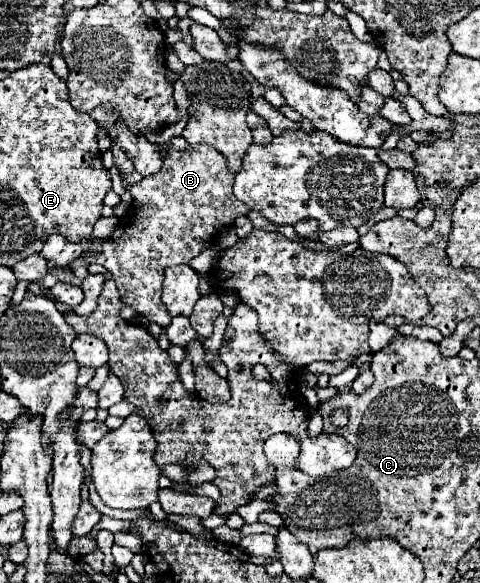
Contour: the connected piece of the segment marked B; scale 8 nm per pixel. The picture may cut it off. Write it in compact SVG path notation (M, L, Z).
M160 146L160 150L166 152L162 170L154 176L144 178L138 184L127 184L123 182L124 188L132 194L132 210L122 216L112 236L94 252L88 252L86 260L88 264L102 264L114 278L122 302L136 308L138 314L146 316L150 322L156 322L160 326L168 326L172 316L168 314L164 302L162 302L162 282L164 282L164 268L170 264L188 264L194 256L198 256L204 248L208 248L218 236L218 230L224 226L234 224L236 216L246 214L250 208L244 206L240 200L232 194L234 176L224 166L224 156L214 150L212 146L196 146L186 150L174 150L170 146Z

